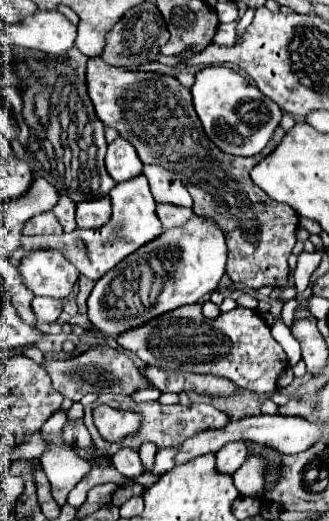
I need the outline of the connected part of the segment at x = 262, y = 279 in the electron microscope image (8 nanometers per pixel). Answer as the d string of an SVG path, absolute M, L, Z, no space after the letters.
M93 57L87 63L87 91L103 125L117 129L119 135L135 147L145 165L161 165L175 173L195 201L193 213L219 225L227 239L227 277L233 283L247 289L287 285L287 257L297 241L295 231L299 217L289 205L273 201L249 177L249 171L265 157L265 153L271 153L285 137L281 127L275 131L263 153L255 157L233 157L207 139L193 109L191 91L171 75L129 71L107 65L101 57Z

